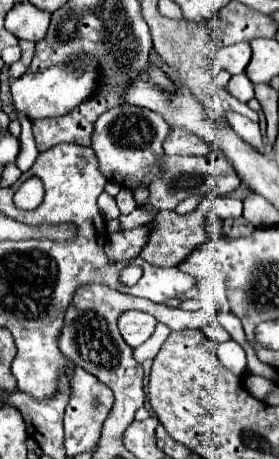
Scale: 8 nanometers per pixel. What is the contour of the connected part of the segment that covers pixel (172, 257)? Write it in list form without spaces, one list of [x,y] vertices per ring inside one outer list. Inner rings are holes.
[[[206,196],[192,214],[180,216],[180,214],[176,214],[176,212],[172,212],[172,210],[162,210],[162,212],[158,212],[158,216],[156,216],[154,222],[152,222],[152,232],[150,232],[150,236],[148,236],[148,244],[146,244],[146,248],[140,252],[140,256],[142,256],[148,264],[154,264],[154,266],[160,266],[160,268],[178,266],[192,250],[196,250],[198,246],[202,246],[202,244],[208,240],[206,228],[204,228],[204,220],[206,220],[206,216],[208,216],[210,210],[212,210],[210,196]]]

